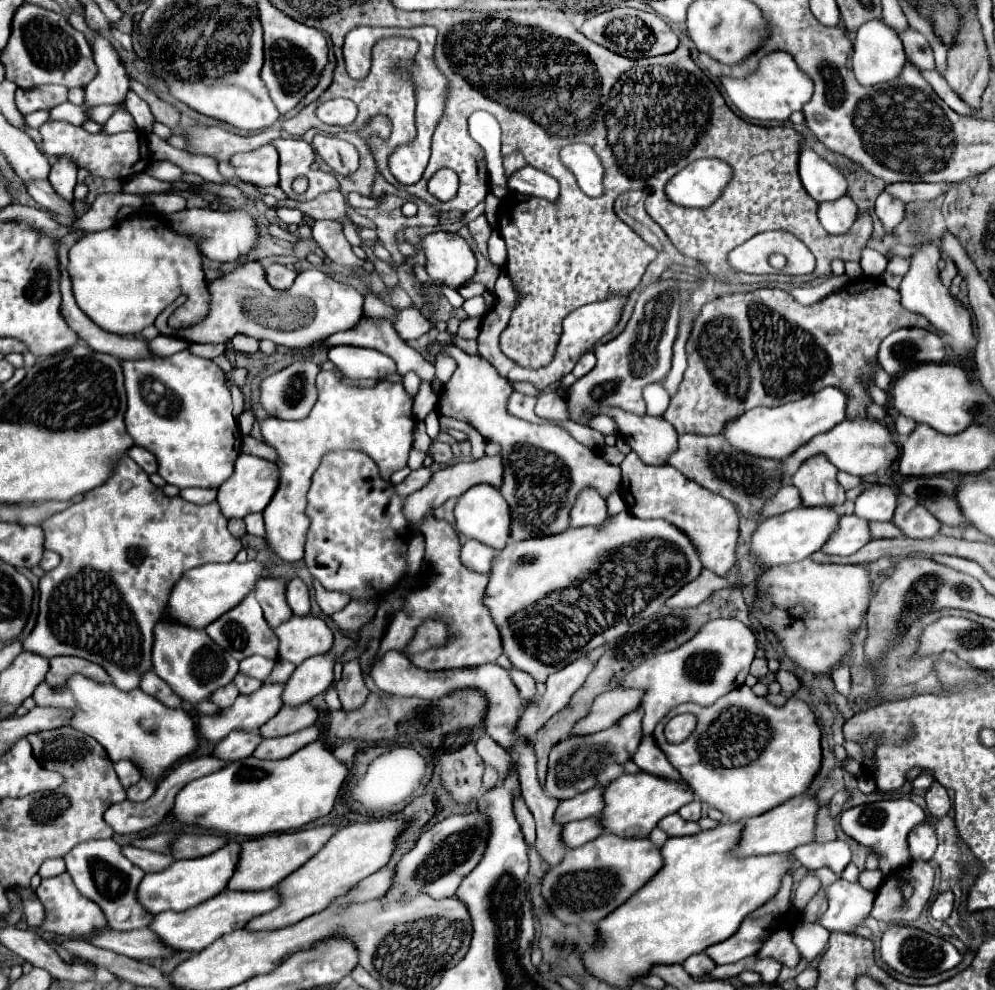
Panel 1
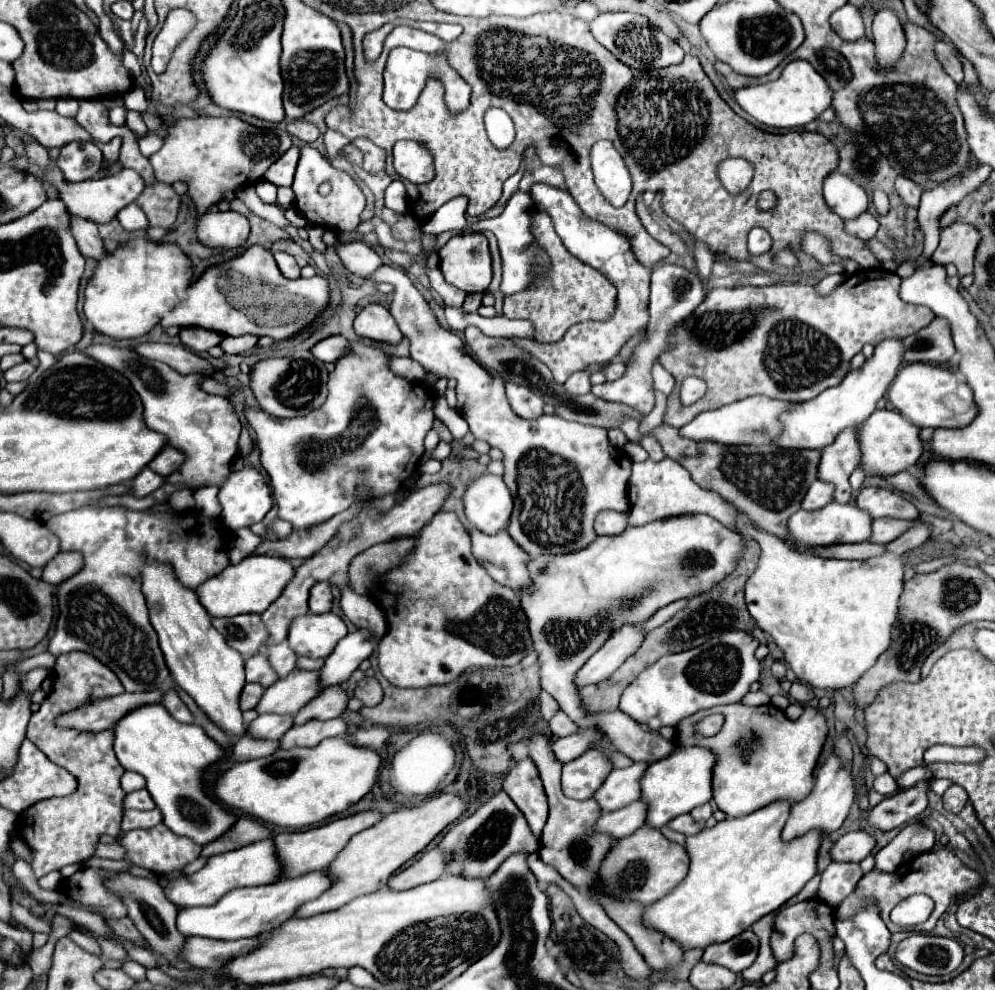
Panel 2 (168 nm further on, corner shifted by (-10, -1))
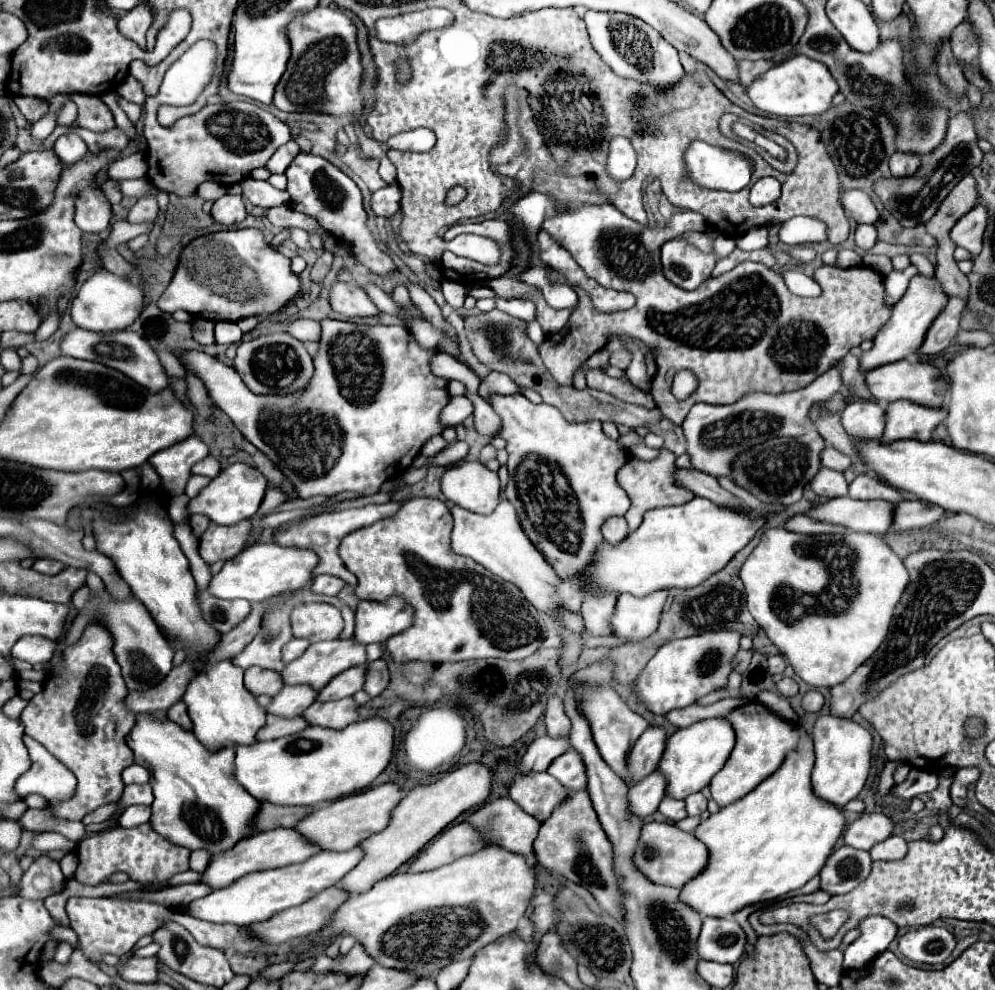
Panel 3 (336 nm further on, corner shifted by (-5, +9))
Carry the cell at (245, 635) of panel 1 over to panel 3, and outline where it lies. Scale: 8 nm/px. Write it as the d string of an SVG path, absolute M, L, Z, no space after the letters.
M204 596L200 602L204 620L216 628L220 634L230 632L236 628L248 614L250 614L250 602L248 600L220 600L214 596Z

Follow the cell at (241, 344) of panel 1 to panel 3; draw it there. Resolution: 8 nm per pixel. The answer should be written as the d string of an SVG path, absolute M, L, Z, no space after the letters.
M216 322L216 344L238 344L242 330L236 322Z

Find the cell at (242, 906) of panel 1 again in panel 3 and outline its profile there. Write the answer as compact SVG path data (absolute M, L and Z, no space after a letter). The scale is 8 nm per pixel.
M354 848L348 852L322 850L300 864L292 864L292 866L278 868L278 870L252 872L252 874L236 880L228 888L214 890L212 894L208 894L204 898L194 900L192 904L186 906L186 912L190 912L192 916L196 916L200 920L218 922L218 924L230 922L230 924L238 924L238 926L250 926L250 924L256 924L262 920L270 920L270 916L274 916L286 908L298 906L298 904L310 900L312 896L316 896L318 892L322 892L330 886L336 886L362 860L362 856L364 856L362 848Z

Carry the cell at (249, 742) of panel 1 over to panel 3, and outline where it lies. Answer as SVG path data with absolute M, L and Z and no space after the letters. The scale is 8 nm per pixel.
M306 684L284 686L284 690L272 698L272 704L266 708L266 712L282 718L294 718L300 716L316 700L316 696L318 692Z

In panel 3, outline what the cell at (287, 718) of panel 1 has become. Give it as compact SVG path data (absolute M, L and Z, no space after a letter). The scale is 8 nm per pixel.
M366 664L360 668L360 666L354 666L354 668L348 668L346 672L334 676L318 694L318 702L330 702L330 700L340 700L340 698L346 698L346 696L352 696L356 694L362 684L364 684L364 678L366 678Z

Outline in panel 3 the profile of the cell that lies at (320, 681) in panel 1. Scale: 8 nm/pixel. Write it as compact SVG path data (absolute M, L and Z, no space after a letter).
M400 596L384 602L362 600L356 610L356 632L354 638L362 644L380 642L384 644L390 636L406 630L412 624L414 608Z

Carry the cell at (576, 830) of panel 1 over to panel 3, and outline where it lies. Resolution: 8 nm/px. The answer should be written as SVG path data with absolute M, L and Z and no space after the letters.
M656 770L650 776L646 776L646 780L640 780L638 784L630 786L630 792L628 792L630 810L636 816L646 818L658 810L658 804L662 802L664 796L666 796L666 780Z

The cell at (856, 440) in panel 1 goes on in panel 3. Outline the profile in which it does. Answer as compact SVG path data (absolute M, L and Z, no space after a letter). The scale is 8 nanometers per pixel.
M896 400L886 408L886 430L882 442L894 442L902 438L914 438L928 442L938 424L948 416L946 408L928 408L910 400Z

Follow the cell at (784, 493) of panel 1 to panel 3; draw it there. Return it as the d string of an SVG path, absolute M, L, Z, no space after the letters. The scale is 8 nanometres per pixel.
M820 468L816 478L812 480L812 490L820 498L836 498L836 496L848 496L848 482L842 472Z

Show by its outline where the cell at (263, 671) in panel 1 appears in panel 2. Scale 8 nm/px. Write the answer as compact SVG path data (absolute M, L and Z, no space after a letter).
M281 642L281 644L275 644L275 646L267 646L265 654L267 654L269 662L271 662L271 668L277 672L279 678L285 678L289 672L295 670L297 656L291 652L287 642Z

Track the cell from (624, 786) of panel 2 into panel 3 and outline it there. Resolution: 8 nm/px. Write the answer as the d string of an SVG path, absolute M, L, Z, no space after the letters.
M648 726L648 730L636 742L632 754L628 756L628 772L634 782L640 782L644 776L652 774L666 748L666 730L662 726Z

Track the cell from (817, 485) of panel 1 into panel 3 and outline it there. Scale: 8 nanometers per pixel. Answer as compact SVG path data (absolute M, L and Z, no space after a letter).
M852 400L842 410L842 426L854 438L880 438L886 406L880 402Z

